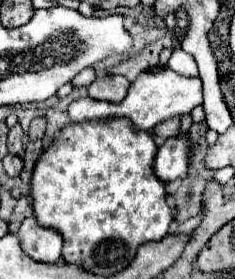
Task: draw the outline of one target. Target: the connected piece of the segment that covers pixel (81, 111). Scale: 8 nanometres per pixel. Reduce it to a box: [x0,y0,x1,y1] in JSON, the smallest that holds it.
[68,67,202,131]

